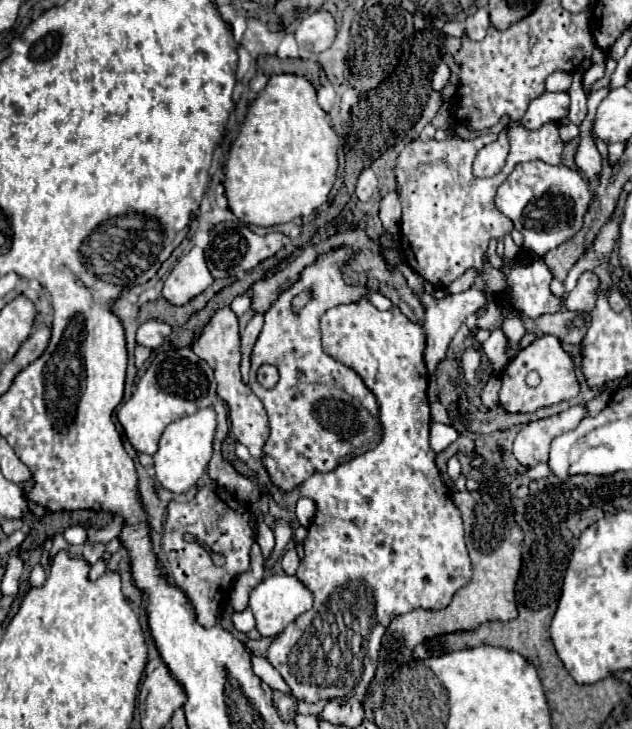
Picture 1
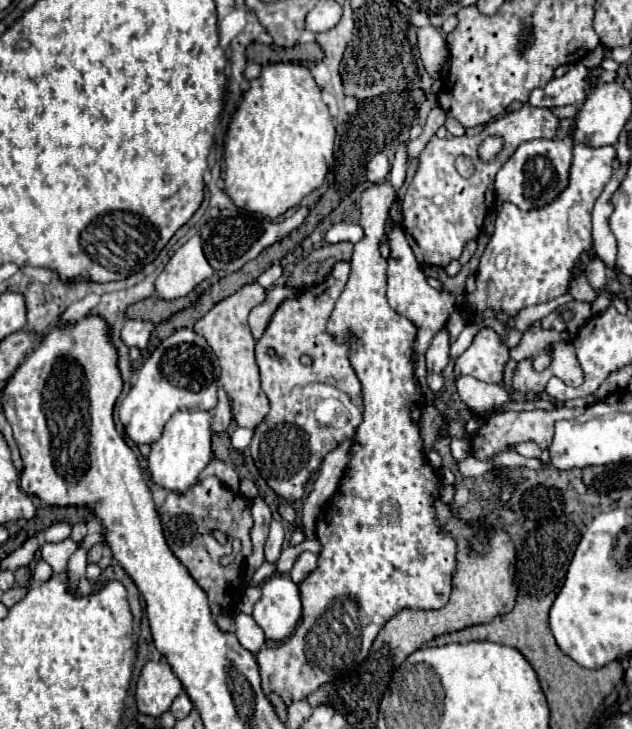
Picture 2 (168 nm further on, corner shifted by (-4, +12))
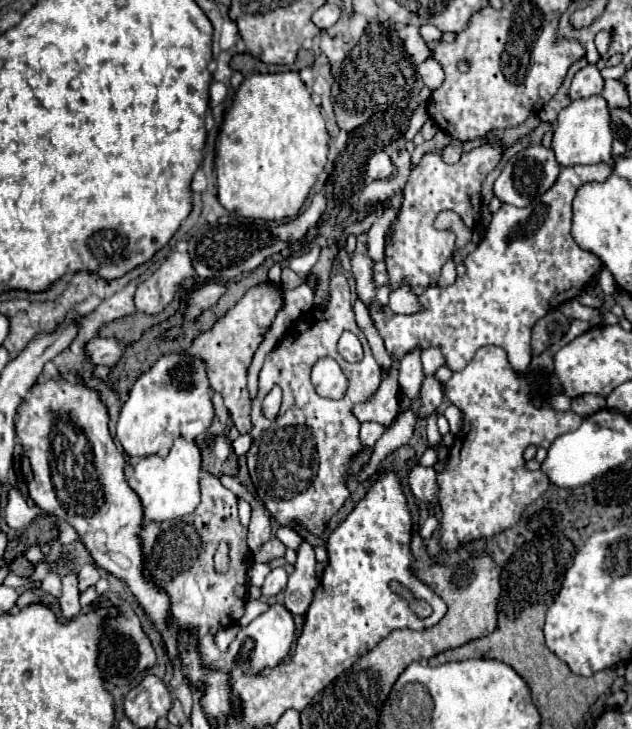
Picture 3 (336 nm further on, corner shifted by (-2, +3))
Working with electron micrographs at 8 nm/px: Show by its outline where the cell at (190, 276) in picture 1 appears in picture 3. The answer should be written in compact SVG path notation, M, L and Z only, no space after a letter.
M174 253L168 257L162 267L136 289L136 309L144 313L160 313L166 305L172 303L174 295L180 291L184 279L194 277L192 261L188 253Z

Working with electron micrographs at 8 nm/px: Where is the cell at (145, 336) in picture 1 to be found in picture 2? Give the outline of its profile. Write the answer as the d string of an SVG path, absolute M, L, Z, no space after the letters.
M126 320L122 330L120 330L120 338L128 348L140 348L144 350L150 338L150 332L154 330L152 322L146 320Z

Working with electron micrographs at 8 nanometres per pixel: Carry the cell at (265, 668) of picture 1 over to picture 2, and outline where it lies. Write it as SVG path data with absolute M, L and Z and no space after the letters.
M242 612L234 618L234 624L236 624L234 634L236 634L238 642L240 642L246 650L252 652L252 654L256 654L256 652L262 648L262 644L264 644L264 634L262 634L260 626L254 622L252 616L242 614Z

